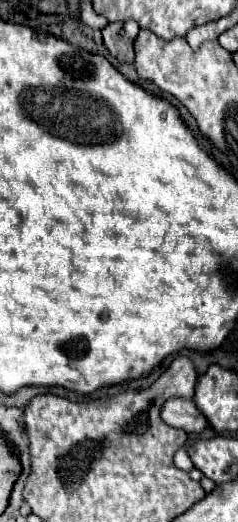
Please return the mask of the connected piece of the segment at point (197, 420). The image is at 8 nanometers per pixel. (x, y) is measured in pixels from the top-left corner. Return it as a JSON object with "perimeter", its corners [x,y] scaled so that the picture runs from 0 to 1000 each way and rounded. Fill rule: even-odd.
{"perimeter":[[[727,759],[685,774],[676,801],[710,816],[761,820],[777,828],[819,828],[819,831],[853,828],[853,820],[870,816],[861,797],[828,785],[819,770],[786,762],[752,762],[752,759]]]}

